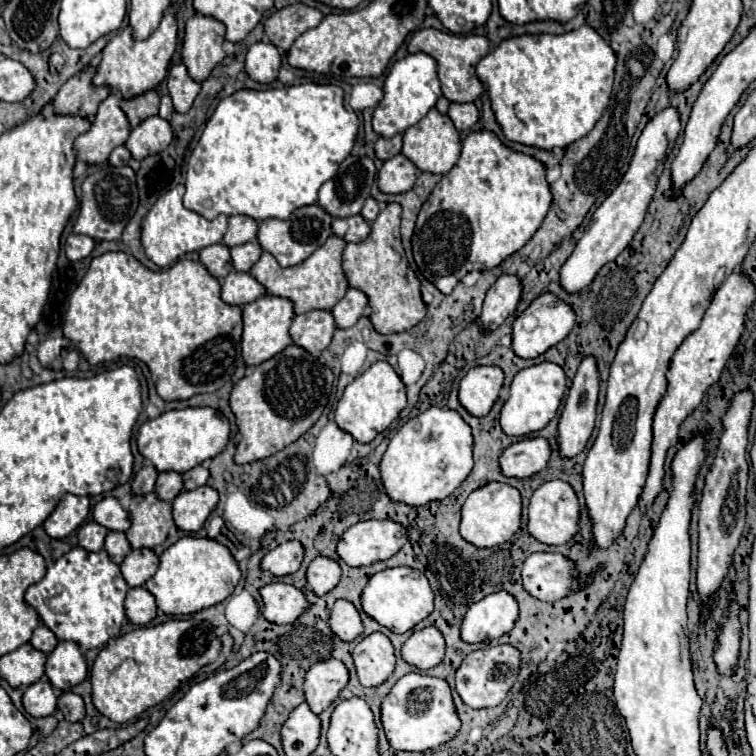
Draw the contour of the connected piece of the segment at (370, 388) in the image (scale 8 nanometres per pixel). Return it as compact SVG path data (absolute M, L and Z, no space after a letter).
M375 362L363 374L359 374L343 392L337 410L335 422L339 428L349 432L357 442L371 442L377 434L381 434L407 406L405 384L399 374L393 370L389 362Z

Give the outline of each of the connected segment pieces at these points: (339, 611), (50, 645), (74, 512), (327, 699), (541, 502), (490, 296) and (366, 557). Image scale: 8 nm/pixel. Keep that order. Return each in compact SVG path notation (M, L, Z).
M337 600L329 618L331 630L345 642L355 640L363 632L359 610L349 600Z
M39 624L33 632L33 638L31 638L31 646L45 652L45 654L49 654L57 646L57 642L59 642L57 636L45 624Z
M65 494L61 504L53 510L43 526L51 538L65 538L85 522L89 508L91 502L87 496Z
M323 660L305 676L305 700L315 714L329 708L349 682L349 670L339 660Z
M551 480L541 484L529 504L529 532L543 544L567 544L579 532L579 500L573 488L563 480Z
M503 274L487 290L483 310L481 310L481 328L485 332L497 330L503 320L515 312L521 300L521 282L517 276Z
M367 520L353 524L337 544L339 556L351 566L387 560L407 542L407 532L393 520Z

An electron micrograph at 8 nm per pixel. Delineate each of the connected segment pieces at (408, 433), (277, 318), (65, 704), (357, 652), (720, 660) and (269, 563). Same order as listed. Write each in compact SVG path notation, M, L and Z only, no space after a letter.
M429 408L405 422L391 438L381 460L381 480L391 500L421 506L431 500L447 498L467 478L473 468L471 426L451 408Z
M265 294L261 298L257 298L255 302L247 304L243 308L243 360L249 366L257 366L269 358L273 358L275 354L279 354L283 348L287 348L291 344L291 336L289 336L289 326L295 318L293 312L293 302L289 298L281 298L281 296L271 296Z
M73 692L61 694L57 708L65 714L65 720L69 722L79 722L85 718L85 702L79 694L73 694Z
M373 632L371 636L363 638L353 650L353 660L363 686L379 686L395 670L393 644L381 632Z
M731 602L727 612L727 622L721 626L719 632L719 644L715 648L715 664L721 674L731 674L737 666L739 658L739 608L735 602Z
M289 540L285 544L279 544L275 550L271 550L263 558L261 568L269 570L275 576L287 576L299 570L303 556L305 556L303 544L299 540Z

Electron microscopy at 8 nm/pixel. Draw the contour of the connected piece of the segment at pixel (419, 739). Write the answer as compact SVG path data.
M415 672L403 676L391 688L389 696L381 704L381 720L391 748L409 752L425 752L437 748L449 742L461 728L447 680Z

